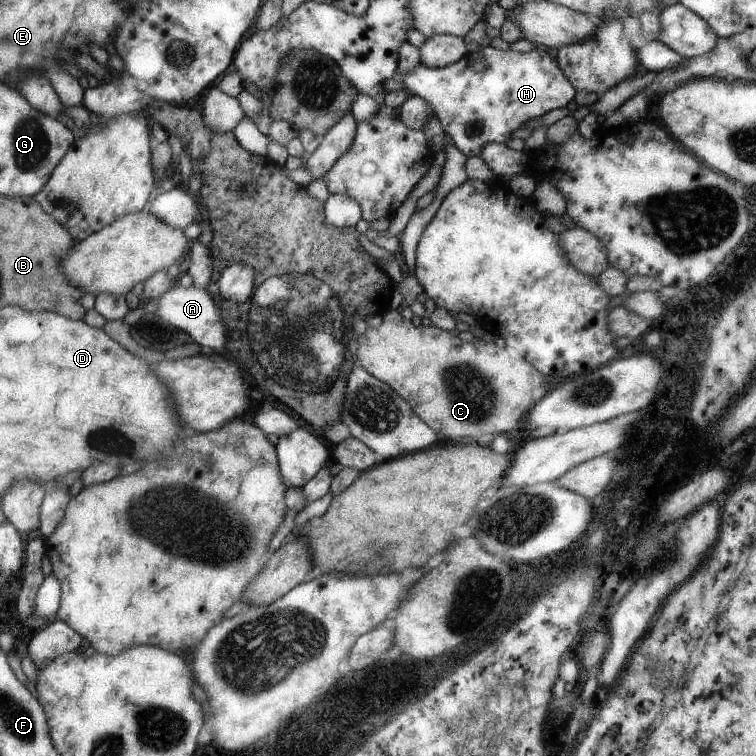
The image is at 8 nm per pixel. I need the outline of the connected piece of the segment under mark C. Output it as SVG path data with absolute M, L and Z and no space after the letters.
M393 309L383 315L381 326L367 328L365 334L359 336L359 344L356 360L361 367L394 388L428 426L451 442L457 442L464 436L468 438L486 435L488 432L510 432L520 422L520 418L532 409L534 390L544 382L542 373L532 363L510 357L504 347L498 346L490 338L462 342L456 334L434 325L429 328L414 326L411 320L406 320Z

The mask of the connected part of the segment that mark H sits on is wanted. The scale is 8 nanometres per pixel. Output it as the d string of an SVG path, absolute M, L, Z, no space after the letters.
M489 45L478 52L468 53L460 61L446 67L433 68L420 64L401 80L414 95L428 102L442 123L445 133L467 158L480 155L483 147L491 142L505 143L506 140L511 139L510 134L514 130L524 128L525 122L551 110L567 106L577 94L575 86L566 78L560 68L553 51L545 47L521 53Z

